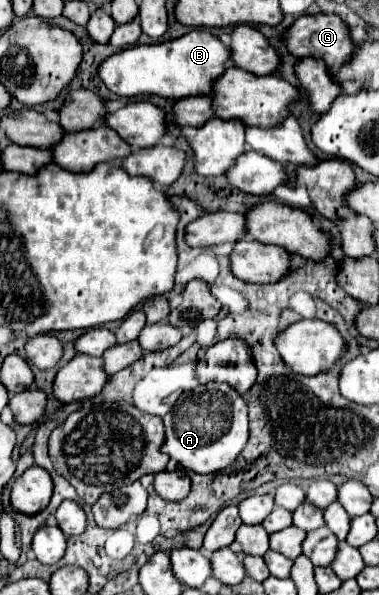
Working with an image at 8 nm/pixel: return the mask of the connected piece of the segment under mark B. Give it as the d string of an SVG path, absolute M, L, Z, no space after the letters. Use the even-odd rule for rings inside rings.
M194 30L182 38L126 48L100 64L102 82L118 96L134 98L138 94L156 94L162 98L190 98L190 96L210 96L212 86L220 74L224 74L226 64L232 58L232 50L224 46L208 30Z

